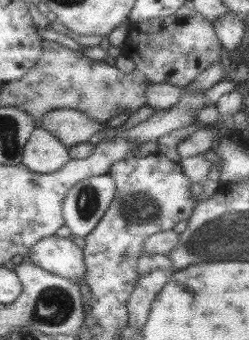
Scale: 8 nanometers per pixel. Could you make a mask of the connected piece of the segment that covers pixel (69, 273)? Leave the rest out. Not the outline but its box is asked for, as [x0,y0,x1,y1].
[25,236,85,284]

